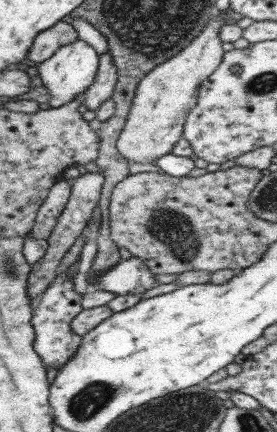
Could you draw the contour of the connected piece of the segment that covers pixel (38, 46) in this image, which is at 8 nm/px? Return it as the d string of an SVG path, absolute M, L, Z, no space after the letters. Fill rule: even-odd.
M60 20L52 28L40 32L34 38L27 57L34 63L44 62L54 55L60 47L66 43L72 43L78 38L78 33L72 24Z

